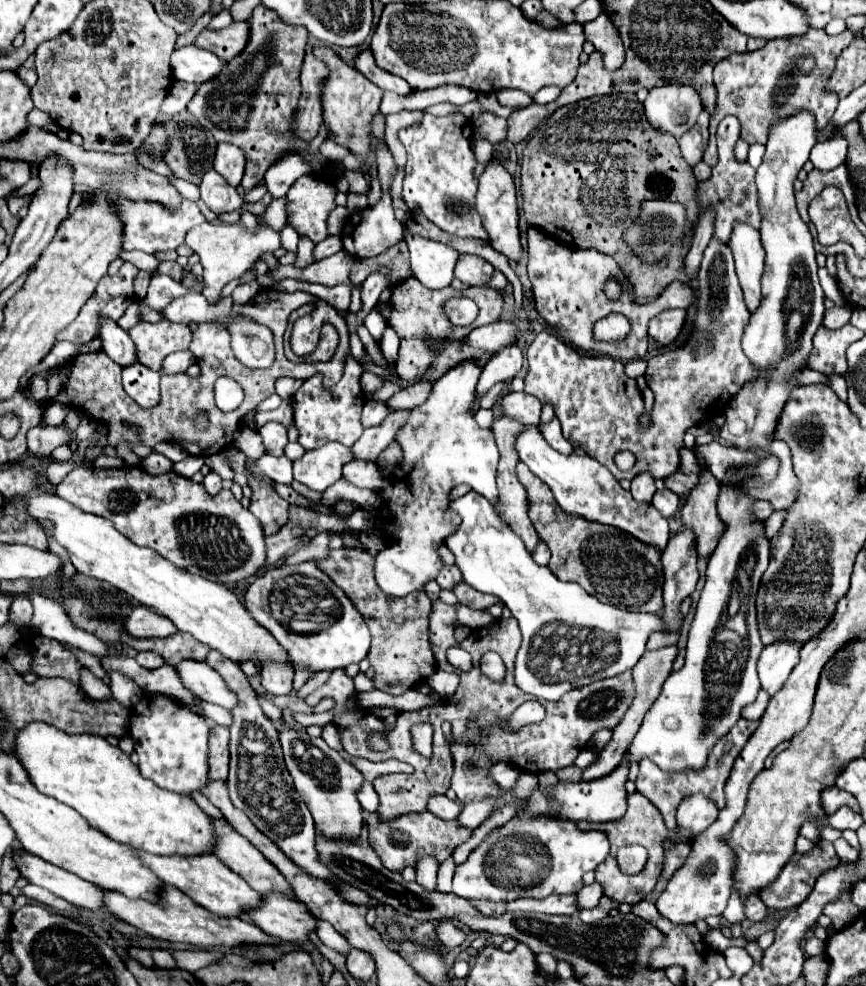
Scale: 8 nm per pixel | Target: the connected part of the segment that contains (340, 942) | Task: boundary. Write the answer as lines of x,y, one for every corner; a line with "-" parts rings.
317,921
317,935
319,935
321,943
327,945
327,947
331,947
331,949
337,949
337,951
341,951
341,953
349,953
349,949
351,949
349,943
345,941
345,937
339,935
339,933
333,929
333,925
329,925
329,923
325,923
325,921

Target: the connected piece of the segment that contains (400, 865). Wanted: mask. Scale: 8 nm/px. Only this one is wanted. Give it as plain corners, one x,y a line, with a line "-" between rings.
429,811
401,815
389,823
379,823
375,813
367,813
367,825
369,845
373,845
373,851
381,857
385,869
395,869
395,873
401,873
405,867
415,867
417,859
423,855
431,855
437,859
437,863
443,863
447,857
451,857
455,847
471,837
471,831
457,825
457,821
443,821

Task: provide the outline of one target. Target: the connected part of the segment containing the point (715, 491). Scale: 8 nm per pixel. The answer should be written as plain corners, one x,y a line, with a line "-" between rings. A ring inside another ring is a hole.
703,467
697,485
691,489
689,499
683,503
683,525
695,531
697,539
697,553
699,557
709,557
711,547
717,545
723,533
723,521
717,513
717,497
719,497
721,485
719,481
709,473
709,469

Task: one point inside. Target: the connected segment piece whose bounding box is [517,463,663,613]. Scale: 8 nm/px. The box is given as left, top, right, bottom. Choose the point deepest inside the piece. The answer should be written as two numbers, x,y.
609,564

